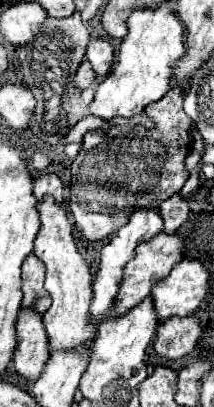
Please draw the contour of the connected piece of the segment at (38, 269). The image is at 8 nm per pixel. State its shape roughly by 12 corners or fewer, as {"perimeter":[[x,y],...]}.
{"perimeter":[[33,253],[23,261],[23,307],[45,313],[45,267]]}

